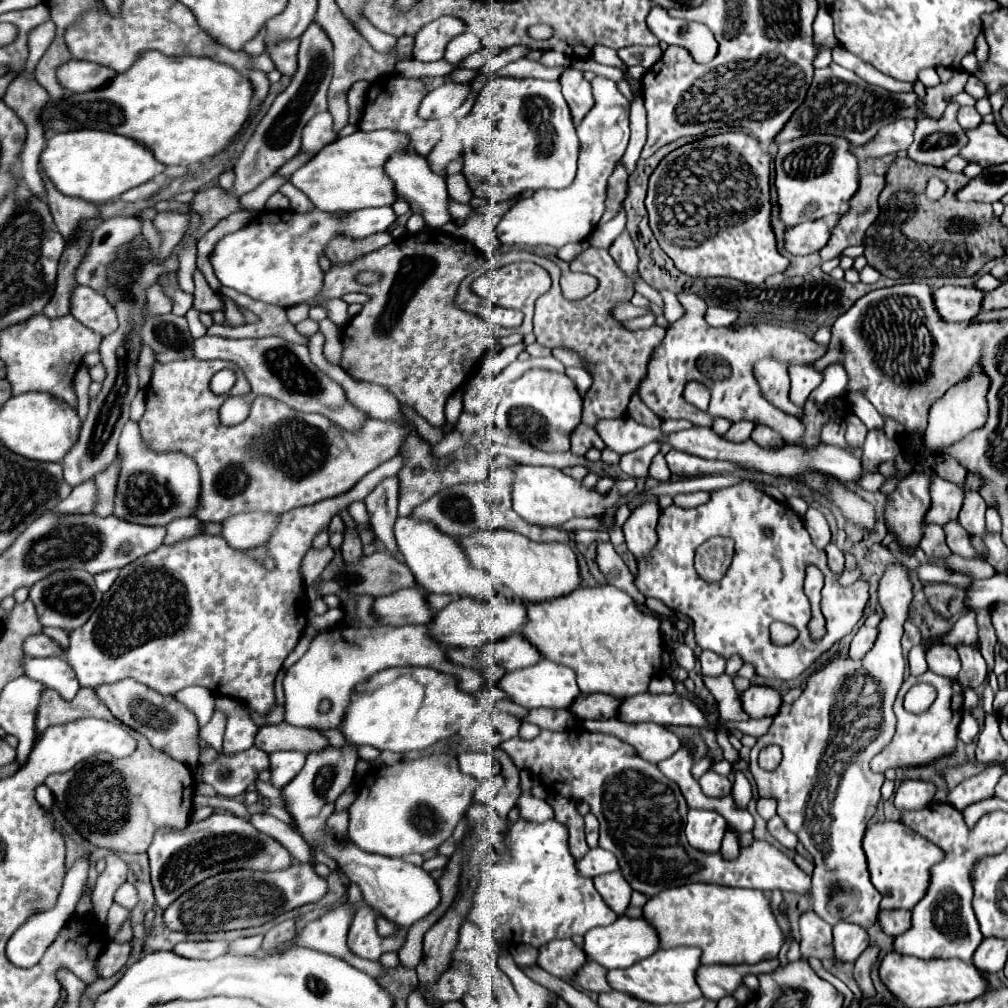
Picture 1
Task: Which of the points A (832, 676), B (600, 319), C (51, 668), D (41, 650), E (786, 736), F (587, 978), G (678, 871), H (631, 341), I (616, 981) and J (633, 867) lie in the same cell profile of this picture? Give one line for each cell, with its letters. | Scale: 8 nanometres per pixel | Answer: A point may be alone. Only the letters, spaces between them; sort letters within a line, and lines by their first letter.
A E
B H
C
D
F
G J
I

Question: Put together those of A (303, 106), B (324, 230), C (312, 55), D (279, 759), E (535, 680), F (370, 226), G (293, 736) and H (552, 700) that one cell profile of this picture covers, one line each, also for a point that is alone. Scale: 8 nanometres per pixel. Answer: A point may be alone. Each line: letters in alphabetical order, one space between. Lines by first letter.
A C
B F
D
E H
G

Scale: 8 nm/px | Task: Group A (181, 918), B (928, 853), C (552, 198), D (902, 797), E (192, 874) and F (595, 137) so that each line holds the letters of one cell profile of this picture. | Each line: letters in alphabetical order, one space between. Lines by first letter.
A
B
C F
D
E

